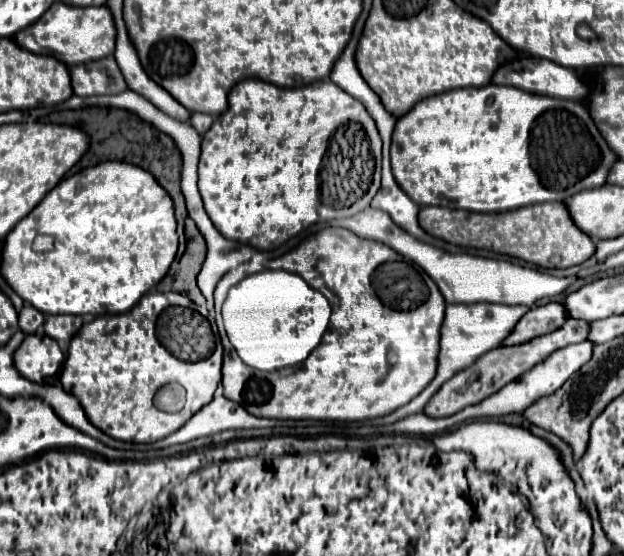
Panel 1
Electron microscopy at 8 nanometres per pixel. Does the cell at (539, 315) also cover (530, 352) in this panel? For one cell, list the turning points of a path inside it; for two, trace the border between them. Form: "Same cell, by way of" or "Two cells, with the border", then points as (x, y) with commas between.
Two cells, with the border (501, 345), (507, 347), (515, 346), (519, 345), (519, 343), (529, 342), (538, 336), (554, 332), (554, 330), (558, 330), (566, 322), (567, 318)

